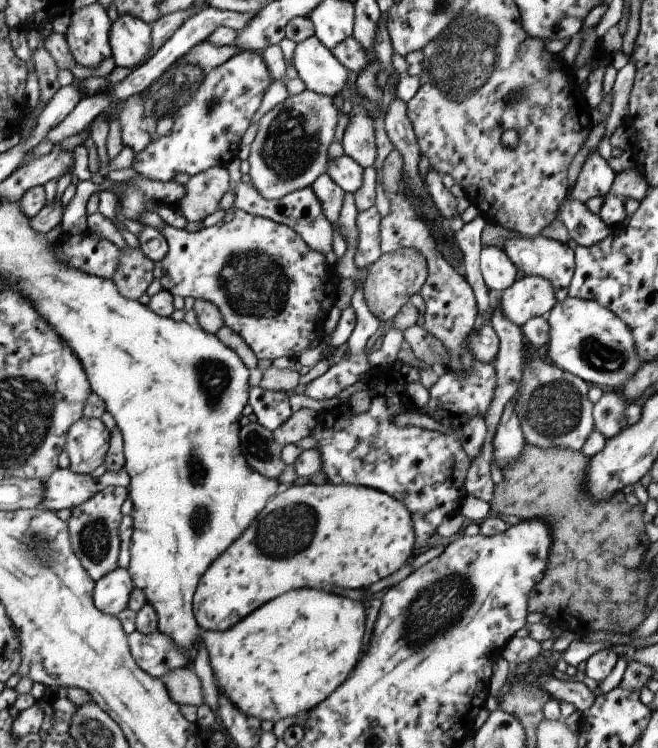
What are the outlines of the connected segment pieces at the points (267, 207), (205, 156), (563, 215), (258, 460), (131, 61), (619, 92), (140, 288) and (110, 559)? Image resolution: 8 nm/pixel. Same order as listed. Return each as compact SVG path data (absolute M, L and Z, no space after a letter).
M239 183L236 184L233 193L233 206L253 216L265 217L292 228L311 250L316 250L323 254L331 251L331 235L334 230L330 222L325 218L321 210L320 202L310 187L290 192L278 199L266 199L254 189L251 183Z
M243 50L212 68L206 72L197 92L171 116L173 120L171 133L159 137L155 142L150 142L142 152L135 153L131 167L139 176L147 180L167 182L177 172L185 172L190 177L209 167L226 166L237 157L239 140L247 130L253 114L259 108L261 97L269 85L269 78L271 77L265 68L261 54L257 56L253 51Z
M565 199L558 208L559 220L565 225L571 239L582 247L590 247L603 240L611 231L592 214L582 202Z
M247 423L238 432L239 450L245 462L265 478L277 482L284 462L280 457L282 446L272 438L272 431L263 428L259 423Z
M130 14L117 15L110 21L108 43L115 65L135 68L150 49L150 25Z
M627 57L627 63L616 71L616 77L609 94L611 109L607 120L605 120L606 125L603 137L609 138L615 128L624 120L625 114L628 113L628 98L632 89L635 69L632 63L633 57Z
M125 245L118 250L117 268L110 279L121 296L126 299L137 299L145 293L145 288L153 280L153 261L138 248Z
M108 485L97 491L89 500L70 509L70 517L65 521L73 552L92 581L99 580L117 567L118 526L122 517L119 506L123 504L125 498L127 498L125 487Z

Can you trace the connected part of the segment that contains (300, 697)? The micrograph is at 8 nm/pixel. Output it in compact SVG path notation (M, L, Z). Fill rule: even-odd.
M303 588L268 600L227 630L201 630L200 640L208 652L218 692L246 717L274 723L311 710L347 679L359 660L363 620L361 602Z

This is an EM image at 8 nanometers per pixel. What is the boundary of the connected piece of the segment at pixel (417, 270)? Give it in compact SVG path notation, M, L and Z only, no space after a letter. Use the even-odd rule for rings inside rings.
M406 247L381 253L368 267L365 268L366 277L361 284L362 295L369 312L382 324L391 321L409 296L420 291L427 276L426 260L415 249Z

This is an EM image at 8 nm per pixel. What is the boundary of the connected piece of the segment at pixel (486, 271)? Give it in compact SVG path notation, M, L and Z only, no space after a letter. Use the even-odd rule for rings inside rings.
M481 247L478 260L488 290L505 290L515 279L516 266L499 247Z

